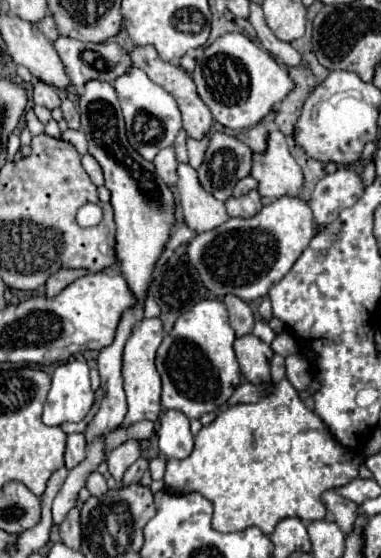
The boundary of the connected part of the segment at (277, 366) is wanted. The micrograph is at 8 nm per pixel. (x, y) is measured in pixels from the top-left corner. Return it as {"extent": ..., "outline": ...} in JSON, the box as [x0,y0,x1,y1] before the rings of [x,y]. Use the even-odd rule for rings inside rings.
{"extent":[271,354,285,384],"outline":[[[275,354],[273,356],[273,360],[271,360],[271,380],[273,380],[273,384],[279,384],[281,380],[283,380],[283,376],[285,376],[285,364],[283,364],[283,356],[279,356],[279,354]]]}

